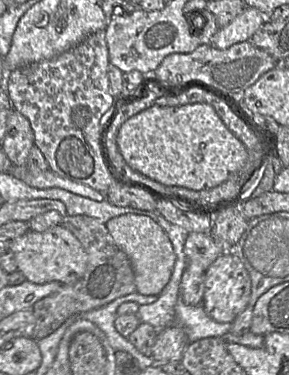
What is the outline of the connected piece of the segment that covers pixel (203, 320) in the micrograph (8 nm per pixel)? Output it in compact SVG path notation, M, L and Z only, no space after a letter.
M181 294L176 303L175 325L181 327L190 343L209 337L223 337L231 332L231 323L218 323L205 311L203 305L186 304Z

